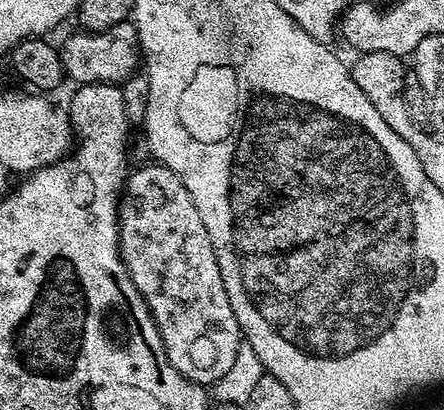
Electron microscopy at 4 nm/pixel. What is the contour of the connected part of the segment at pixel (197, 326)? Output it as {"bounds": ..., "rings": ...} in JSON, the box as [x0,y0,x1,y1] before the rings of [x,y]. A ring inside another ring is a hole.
{"bounds":[118,164,242,388],"rings":[[[159,164],[151,165],[144,166],[141,170],[133,169],[128,175],[126,189],[122,194],[120,217],[118,219],[120,228],[120,257],[127,264],[134,284],[138,288],[140,295],[144,297],[144,303],[148,305],[148,311],[152,313],[152,318],[156,322],[158,332],[162,336],[162,344],[166,348],[166,356],[170,360],[170,364],[174,364],[174,368],[178,368],[178,372],[182,372],[182,376],[186,376],[190,380],[197,382],[200,386],[208,388],[216,383],[219,378],[226,376],[227,370],[233,366],[234,358],[238,356],[238,348],[242,344],[242,331],[238,324],[238,316],[234,314],[234,308],[230,304],[230,296],[226,294],[226,284],[218,266],[216,249],[210,238],[210,232],[206,230],[206,224],[202,222],[202,216],[198,216],[198,208],[186,188],[186,184],[173,170],[168,170],[165,166]]]}

